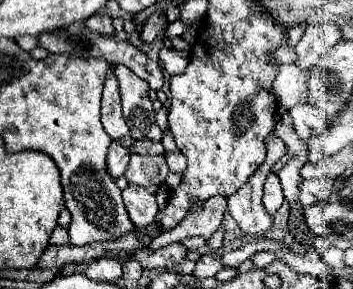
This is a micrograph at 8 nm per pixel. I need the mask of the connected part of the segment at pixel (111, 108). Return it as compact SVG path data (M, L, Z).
M108 71L102 93L102 125L112 139L128 135L128 125L120 113L120 89L114 71Z

